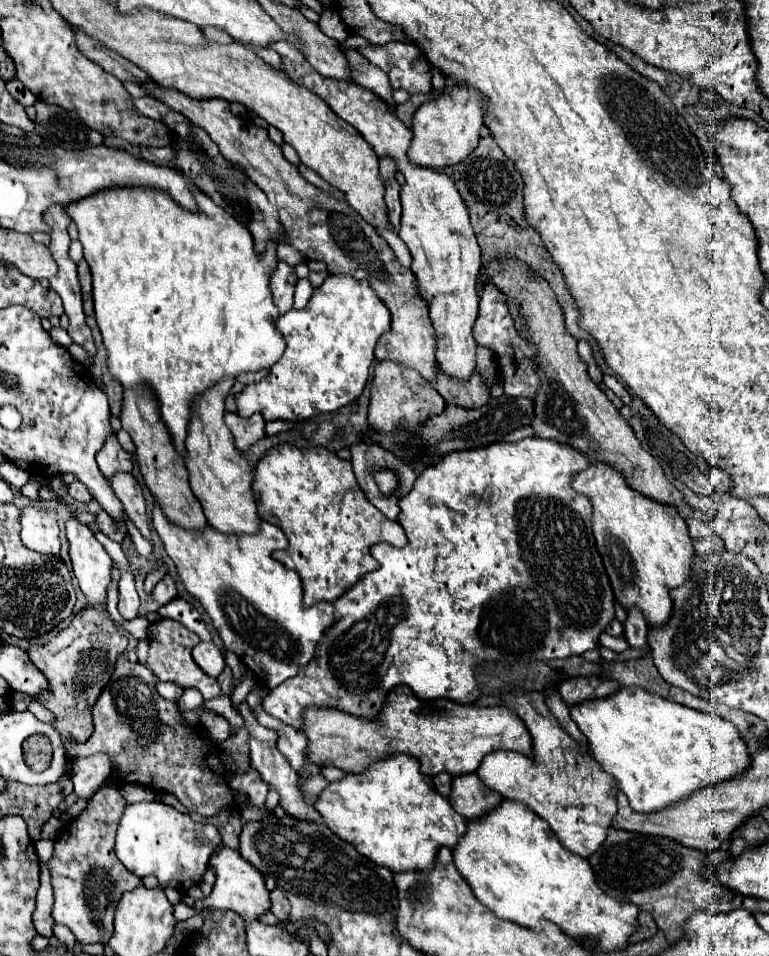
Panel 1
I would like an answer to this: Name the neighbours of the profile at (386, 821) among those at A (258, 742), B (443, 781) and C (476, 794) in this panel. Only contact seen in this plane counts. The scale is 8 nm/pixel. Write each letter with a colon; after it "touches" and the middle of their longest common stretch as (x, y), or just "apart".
A: touches (318, 812)
B: touches (436, 789)
C: touches (457, 811)

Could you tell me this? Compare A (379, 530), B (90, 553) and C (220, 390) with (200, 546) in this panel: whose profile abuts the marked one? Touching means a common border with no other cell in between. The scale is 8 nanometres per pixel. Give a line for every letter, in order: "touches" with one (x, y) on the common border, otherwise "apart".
A: touches (294, 569)
B: apart
C: touches (235, 534)

